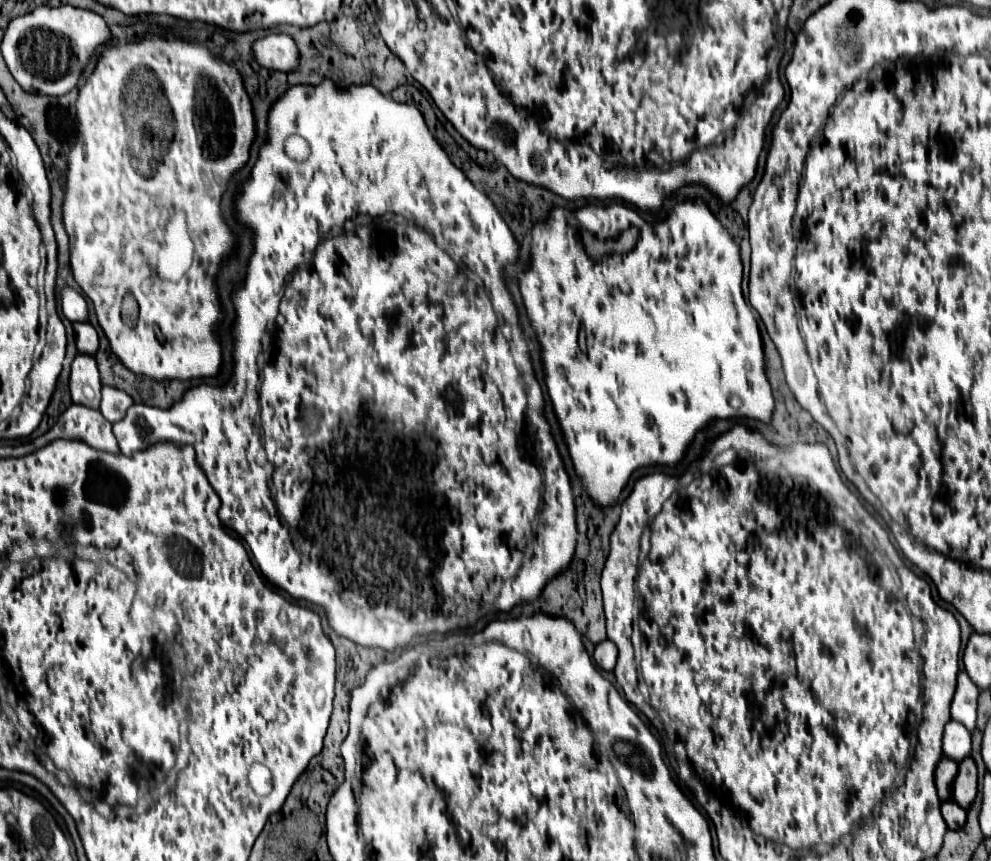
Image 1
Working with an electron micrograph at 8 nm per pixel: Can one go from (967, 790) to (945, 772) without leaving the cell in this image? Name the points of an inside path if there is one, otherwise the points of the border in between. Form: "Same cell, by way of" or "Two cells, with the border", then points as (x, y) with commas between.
Two cells, with the border (952, 799), (952, 785), (955, 781), (956, 773), (958, 772), (958, 763)

